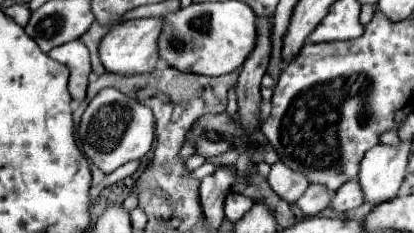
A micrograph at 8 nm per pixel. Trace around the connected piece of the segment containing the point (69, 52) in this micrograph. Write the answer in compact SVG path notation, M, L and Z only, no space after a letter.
M78 38L74 42L66 42L54 50L50 50L48 54L50 58L58 60L60 64L68 66L70 70L70 94L76 102L86 98L86 86L88 86L88 76L92 72L90 68L90 58L88 58L88 48L84 46L84 42Z

